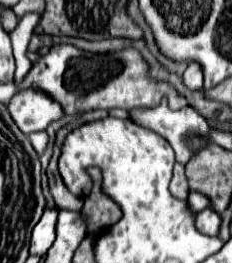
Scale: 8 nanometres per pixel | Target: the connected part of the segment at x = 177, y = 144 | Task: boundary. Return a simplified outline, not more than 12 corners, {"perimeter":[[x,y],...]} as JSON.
{"perimeter":[[191,106],[133,110],[139,126],[161,134],[177,162],[193,152],[187,134],[205,136],[207,120]]}

